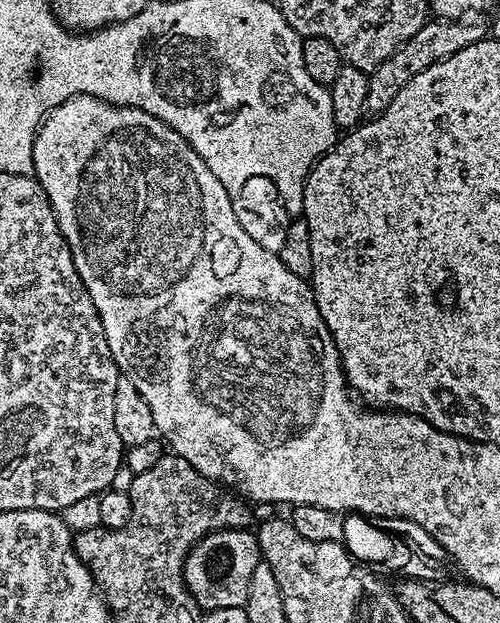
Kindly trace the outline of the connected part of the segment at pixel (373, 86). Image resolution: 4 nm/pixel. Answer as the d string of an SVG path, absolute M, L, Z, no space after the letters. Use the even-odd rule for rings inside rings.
M456 20L427 22L390 59L383 60L379 68L375 68L373 72L369 73L370 85L368 86L368 98L366 99L366 112L370 114L383 112L392 102L392 98L396 98L396 94L400 94L400 90L404 90L404 86L408 86L408 82L412 77L420 74L420 70L424 70L428 66L432 66L436 62L440 62L468 46L472 46L477 40L483 39L483 29L481 32L478 25L466 23L470 22L459 22Z

